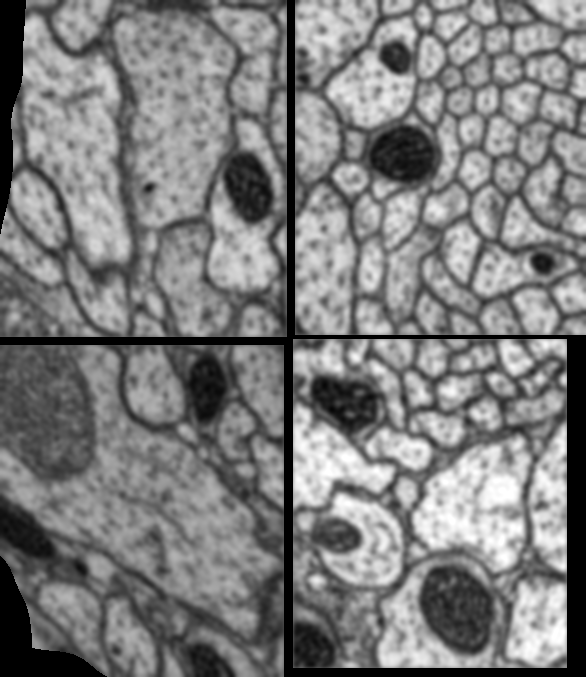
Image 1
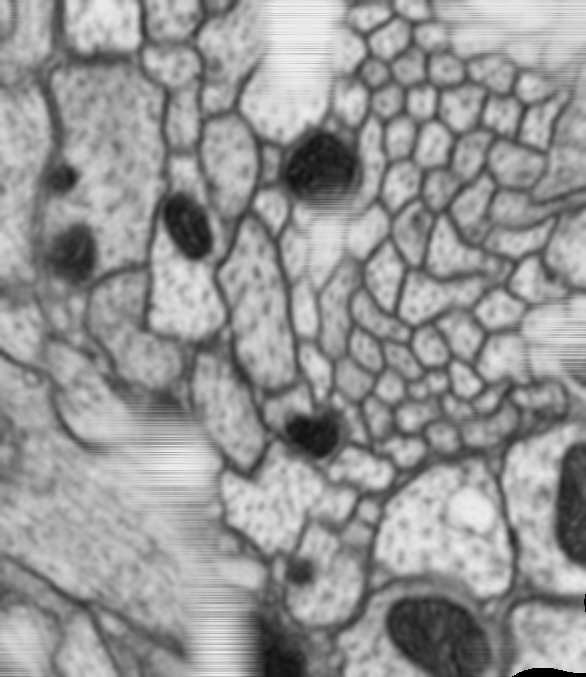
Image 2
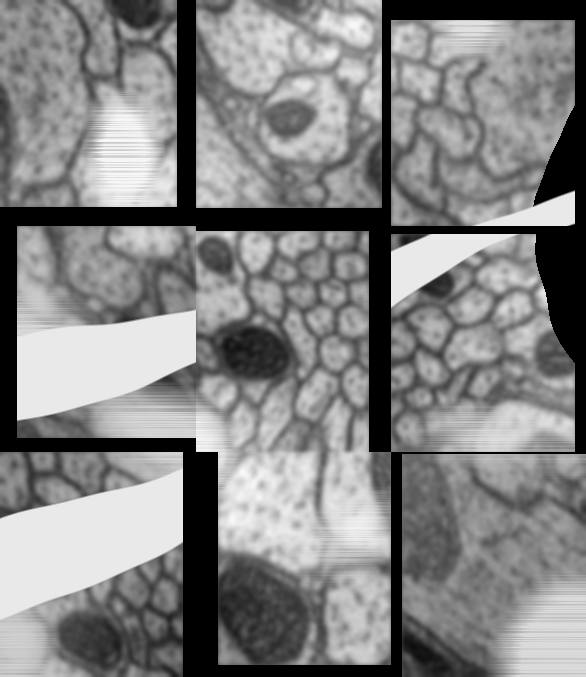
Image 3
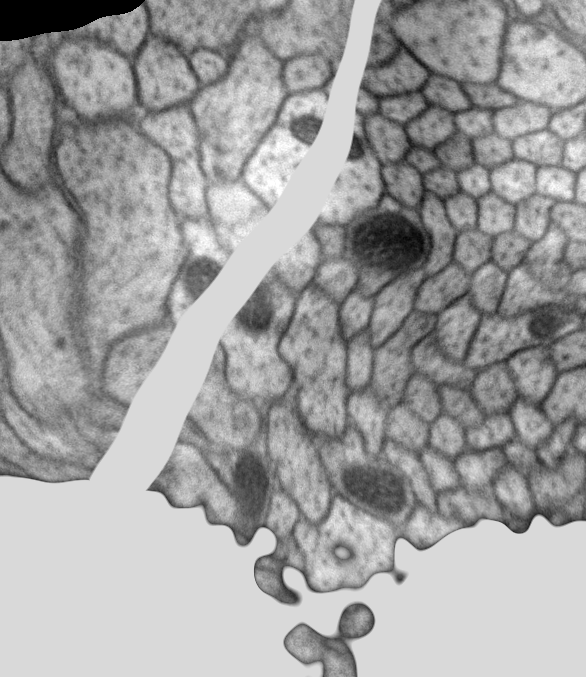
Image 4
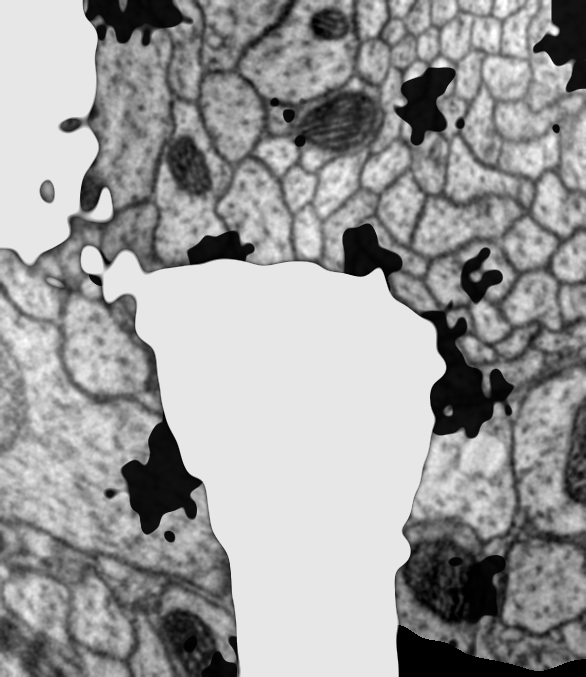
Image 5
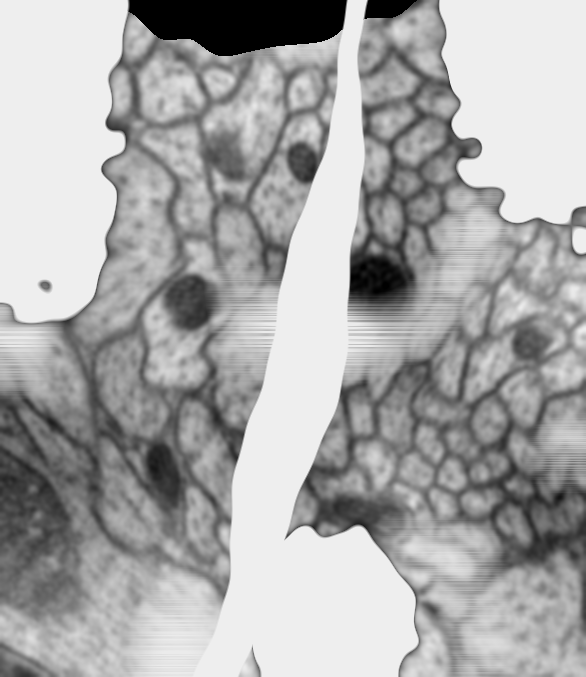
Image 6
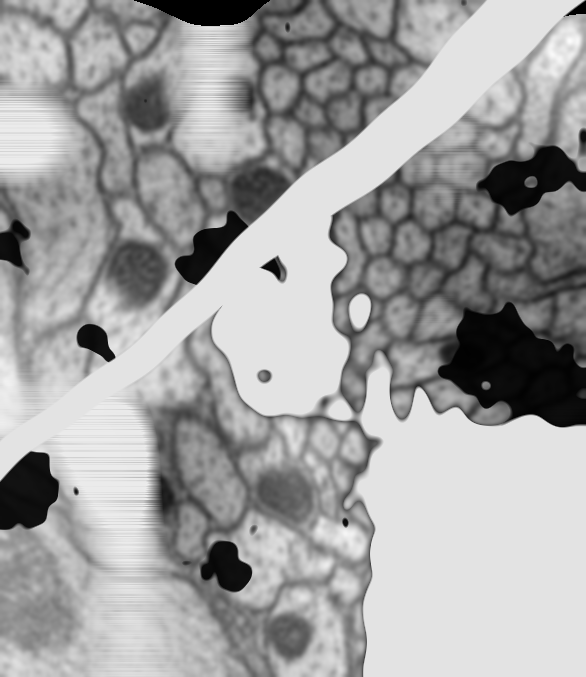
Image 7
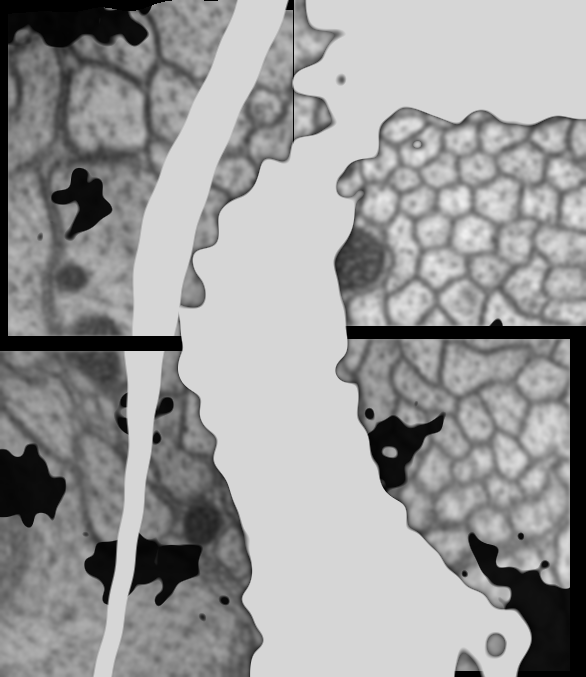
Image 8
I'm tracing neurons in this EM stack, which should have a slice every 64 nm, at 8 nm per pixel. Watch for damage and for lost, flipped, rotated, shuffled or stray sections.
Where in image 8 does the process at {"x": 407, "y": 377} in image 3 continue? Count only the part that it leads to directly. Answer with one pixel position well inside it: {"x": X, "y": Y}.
{"x": 480, "y": 461}

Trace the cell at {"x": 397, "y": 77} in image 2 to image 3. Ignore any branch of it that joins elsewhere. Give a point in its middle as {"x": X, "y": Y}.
{"x": 316, "y": 266}

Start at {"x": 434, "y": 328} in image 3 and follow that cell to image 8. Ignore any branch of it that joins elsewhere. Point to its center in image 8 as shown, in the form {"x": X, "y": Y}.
{"x": 506, "y": 407}

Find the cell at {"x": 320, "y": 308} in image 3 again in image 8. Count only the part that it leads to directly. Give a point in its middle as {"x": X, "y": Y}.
{"x": 431, "y": 230}

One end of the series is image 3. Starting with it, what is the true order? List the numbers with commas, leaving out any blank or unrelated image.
3, 7, 6, 4, 1, 5, 2, 8

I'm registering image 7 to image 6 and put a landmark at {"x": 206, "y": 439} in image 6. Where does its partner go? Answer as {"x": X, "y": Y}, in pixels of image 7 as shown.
{"x": 211, "y": 465}

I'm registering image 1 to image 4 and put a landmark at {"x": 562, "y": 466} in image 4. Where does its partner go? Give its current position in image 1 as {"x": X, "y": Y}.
{"x": 541, "y": 393}

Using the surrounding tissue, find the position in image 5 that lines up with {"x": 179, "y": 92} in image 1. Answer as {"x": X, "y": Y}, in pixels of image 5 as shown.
{"x": 130, "y": 77}

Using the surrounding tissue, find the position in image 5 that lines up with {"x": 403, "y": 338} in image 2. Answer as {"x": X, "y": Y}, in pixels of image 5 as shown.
{"x": 417, "y": 273}

